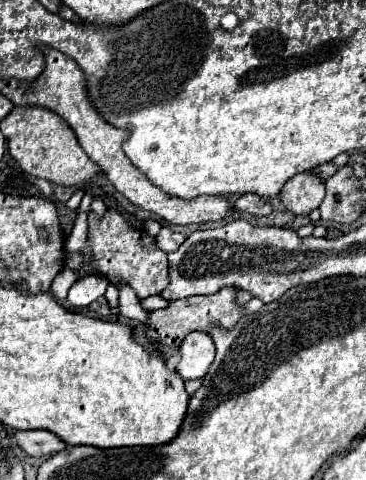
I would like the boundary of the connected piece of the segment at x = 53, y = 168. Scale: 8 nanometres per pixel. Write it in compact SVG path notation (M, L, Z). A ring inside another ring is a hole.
M13 107L13 111L1 121L1 131L7 139L7 149L19 167L33 175L59 185L83 185L101 173L99 165L89 159L75 139L75 133L67 123L45 107Z

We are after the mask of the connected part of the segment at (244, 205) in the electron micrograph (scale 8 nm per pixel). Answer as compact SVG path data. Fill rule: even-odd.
M245 193L235 201L235 209L239 213L251 213L251 215L269 215L271 209L271 199L261 197L257 193Z

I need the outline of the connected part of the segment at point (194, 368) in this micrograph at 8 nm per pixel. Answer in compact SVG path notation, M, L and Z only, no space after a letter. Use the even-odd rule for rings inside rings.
M193 331L183 339L179 349L181 349L181 363L177 365L179 375L185 381L201 379L215 357L215 343L211 335L203 331Z

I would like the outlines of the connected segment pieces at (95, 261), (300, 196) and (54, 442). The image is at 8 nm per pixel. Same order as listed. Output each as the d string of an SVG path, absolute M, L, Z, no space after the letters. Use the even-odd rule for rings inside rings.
M107 209L103 217L89 211L87 225L87 249L81 249L79 253L83 255L83 265L93 265L95 275L103 275L111 285L133 287L139 299L159 295L167 287L169 261L167 253L157 247L155 237L133 229L115 209Z
M299 173L293 179L285 183L285 187L279 193L283 205L295 213L295 215L309 215L313 209L317 209L325 197L323 179L309 173Z
M11 429L9 435L15 437L17 445L33 455L33 457L43 457L43 455L53 455L65 449L65 443L61 439L57 439L57 435L49 433L49 431L19 431L19 429Z

